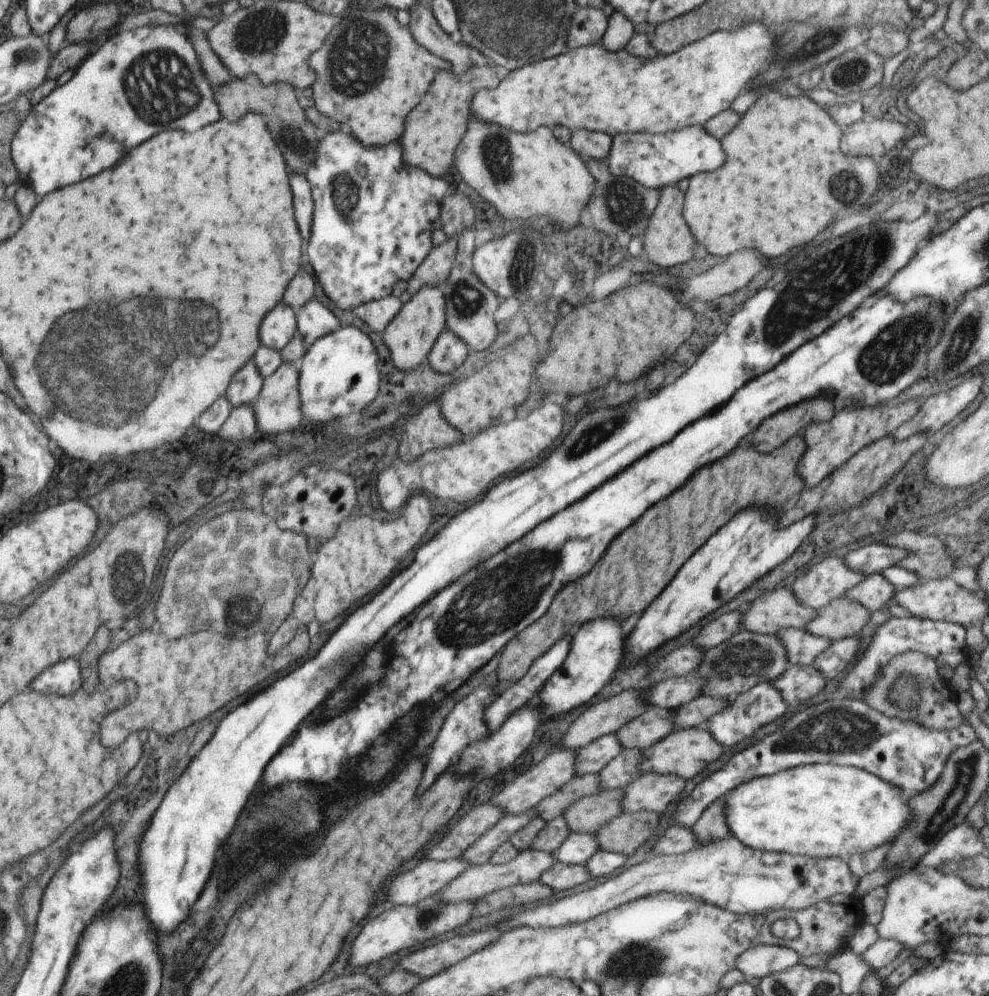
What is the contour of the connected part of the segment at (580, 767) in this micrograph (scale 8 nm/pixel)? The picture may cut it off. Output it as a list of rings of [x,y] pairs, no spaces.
[[[607,734],[576,751],[576,776],[599,773],[624,750],[618,735]]]

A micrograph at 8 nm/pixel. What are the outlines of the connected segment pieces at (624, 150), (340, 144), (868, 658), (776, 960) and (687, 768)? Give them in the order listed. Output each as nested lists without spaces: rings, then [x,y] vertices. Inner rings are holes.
[[[688,126],[670,134],[618,134],[612,140],[606,163],[610,172],[619,177],[630,177],[651,189],[676,185],[680,179],[696,173],[718,170],[726,162],[726,154],[716,138],[702,126]]]
[[[348,129],[340,130],[331,134],[320,133],[319,142],[315,148],[317,158],[309,167],[305,176],[311,186],[313,196],[314,212],[311,226],[310,242],[307,246],[307,254],[326,296],[342,310],[354,310],[357,306],[377,301],[390,296],[394,285],[398,281],[408,282],[420,263],[428,256],[433,249],[432,246],[432,224],[441,216],[441,202],[451,191],[448,189],[448,182],[442,177],[433,177],[425,170],[412,168],[405,164],[403,159],[403,146],[398,141],[388,143],[381,147],[364,146]]]
[[[892,618],[877,629],[874,640],[864,654],[858,657],[854,669],[839,683],[837,688],[853,690],[857,699],[863,700],[865,692],[881,675],[881,668],[894,657],[908,651],[918,651],[931,656],[938,664],[945,662],[956,668],[968,658],[968,647],[965,643],[966,629],[958,623],[935,621],[925,618]]]
[[[753,945],[737,959],[735,968],[743,972],[748,980],[782,972],[800,962],[800,955],[791,948],[765,945]]]
[[[706,727],[678,729],[661,741],[654,743],[651,747],[643,749],[641,772],[670,773],[681,776],[687,781],[702,772],[708,764],[716,762],[725,750],[726,748],[712,736],[712,733]]]

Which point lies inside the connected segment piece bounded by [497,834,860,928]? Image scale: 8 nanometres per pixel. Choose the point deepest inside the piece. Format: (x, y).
(726, 873)

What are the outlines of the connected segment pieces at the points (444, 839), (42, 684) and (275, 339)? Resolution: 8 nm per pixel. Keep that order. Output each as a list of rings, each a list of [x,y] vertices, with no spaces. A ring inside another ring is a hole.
[[[494,803],[477,806],[441,834],[440,842],[426,851],[426,859],[445,861],[460,857],[502,817],[505,817],[504,810]]]
[[[66,659],[52,665],[35,678],[34,690],[40,690],[44,694],[72,694],[82,686],[81,660]]]
[[[280,302],[262,319],[259,340],[264,347],[280,352],[297,334],[295,312]]]

